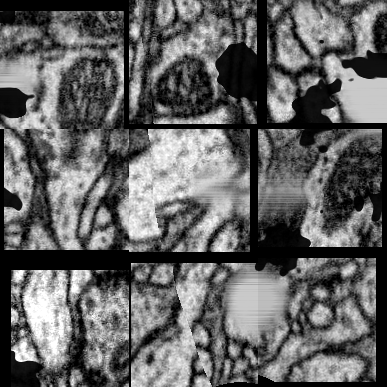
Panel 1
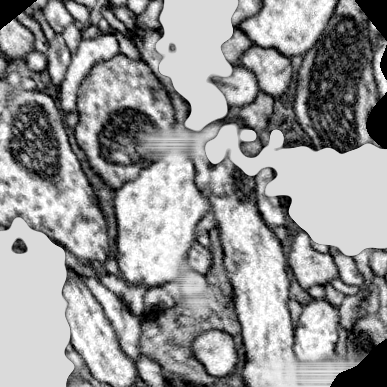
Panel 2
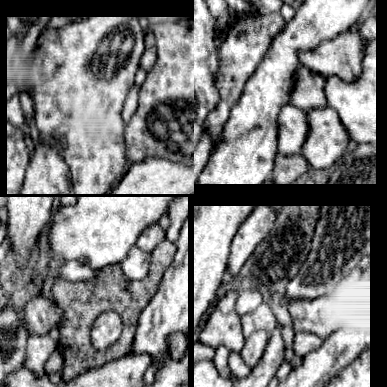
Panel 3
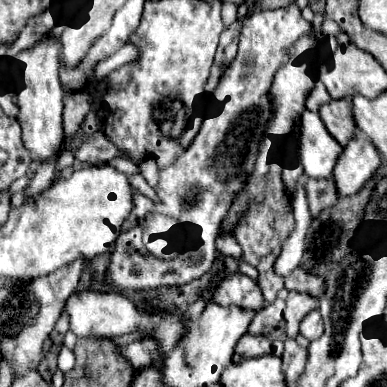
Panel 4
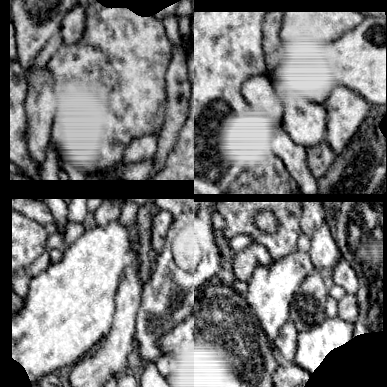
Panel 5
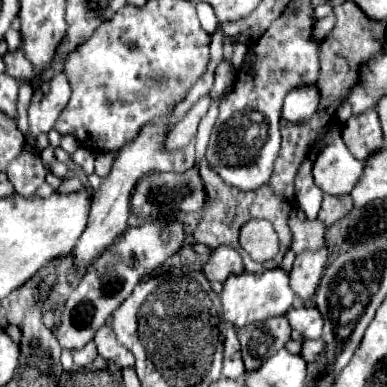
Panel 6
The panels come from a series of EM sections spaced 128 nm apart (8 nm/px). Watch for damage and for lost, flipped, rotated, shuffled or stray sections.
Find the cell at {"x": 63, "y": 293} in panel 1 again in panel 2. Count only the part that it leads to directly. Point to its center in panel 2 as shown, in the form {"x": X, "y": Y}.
{"x": 86, "y": 323}

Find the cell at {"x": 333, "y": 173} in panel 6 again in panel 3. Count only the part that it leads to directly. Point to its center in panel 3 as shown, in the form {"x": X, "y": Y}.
{"x": 294, "y": 128}

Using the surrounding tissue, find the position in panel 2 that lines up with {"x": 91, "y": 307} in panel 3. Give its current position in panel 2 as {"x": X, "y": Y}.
{"x": 186, "y": 343}

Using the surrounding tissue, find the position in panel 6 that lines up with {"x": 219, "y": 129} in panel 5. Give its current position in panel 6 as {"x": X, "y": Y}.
{"x": 248, "y": 134}

